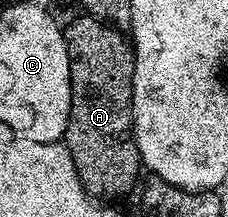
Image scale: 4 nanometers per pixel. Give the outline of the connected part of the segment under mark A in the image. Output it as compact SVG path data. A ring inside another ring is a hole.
M80 16L74 20L70 26L64 27L65 43L67 44L67 52L70 56L69 71L71 72L71 88L73 95L71 96L71 112L69 113L69 123L65 129L65 137L63 139L66 148L71 152L71 160L75 160L75 168L79 172L79 180L83 184L83 188L87 191L90 198L98 200L109 200L105 198L121 198L133 185L137 182L137 177L143 174L141 165L141 157L139 156L139 148L133 139L133 52L130 43L127 41L120 29L114 28L110 23L103 22L99 18L90 18L88 16Z

